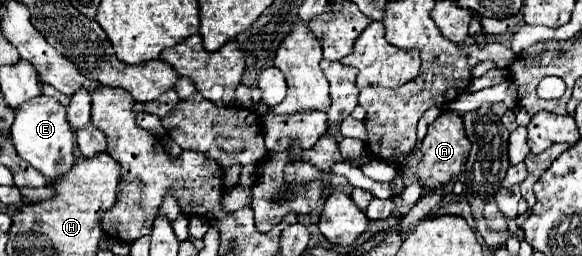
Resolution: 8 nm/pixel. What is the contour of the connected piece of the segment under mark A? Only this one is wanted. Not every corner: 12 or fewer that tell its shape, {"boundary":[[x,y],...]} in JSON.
{"boundary":[[457,112],[439,114],[421,144],[417,178],[441,188],[457,178],[469,138]]}

